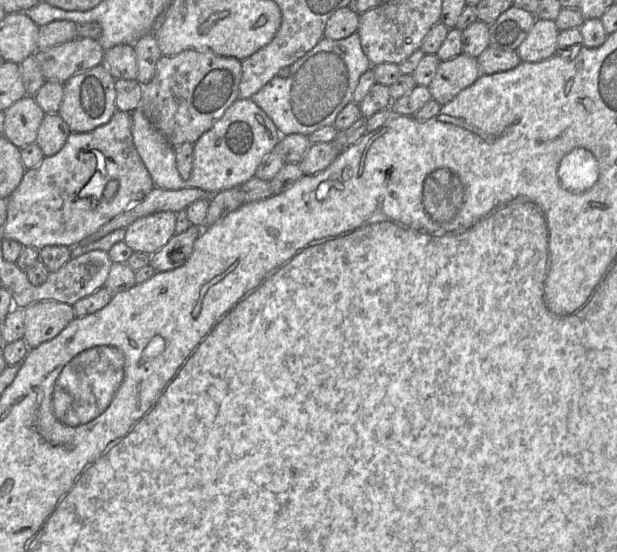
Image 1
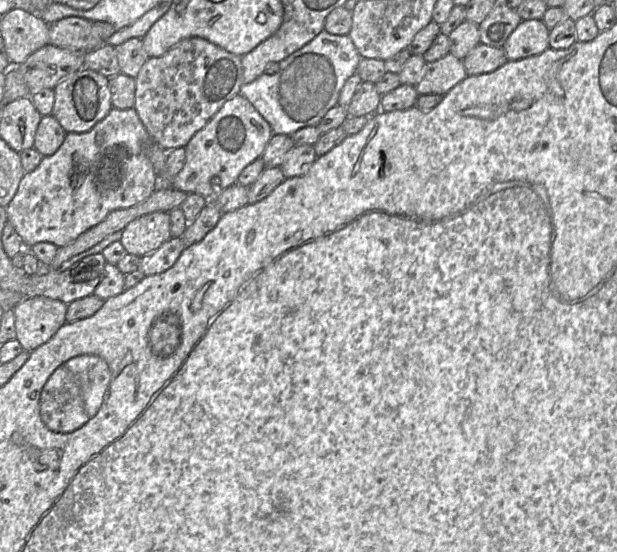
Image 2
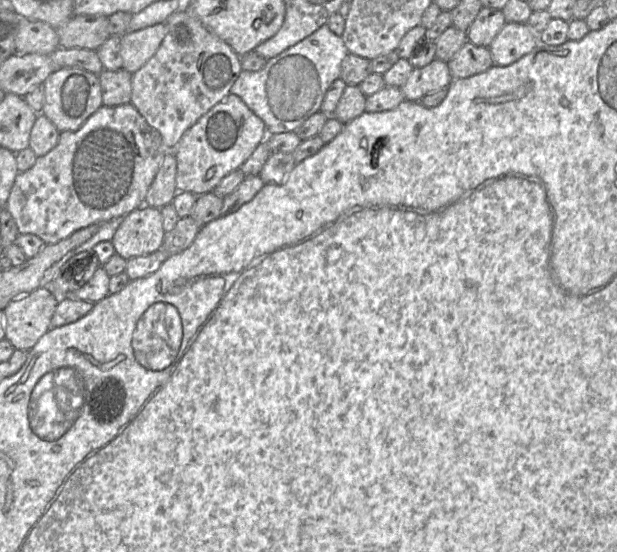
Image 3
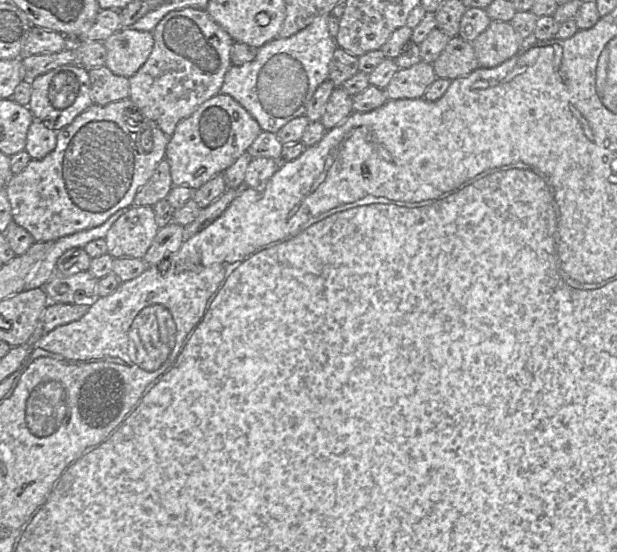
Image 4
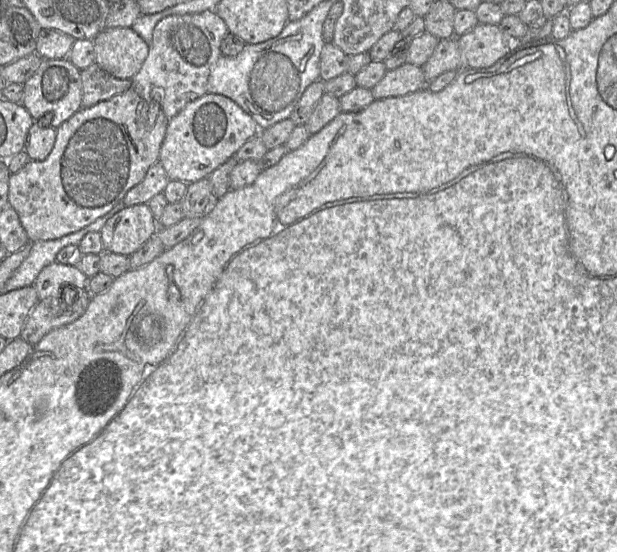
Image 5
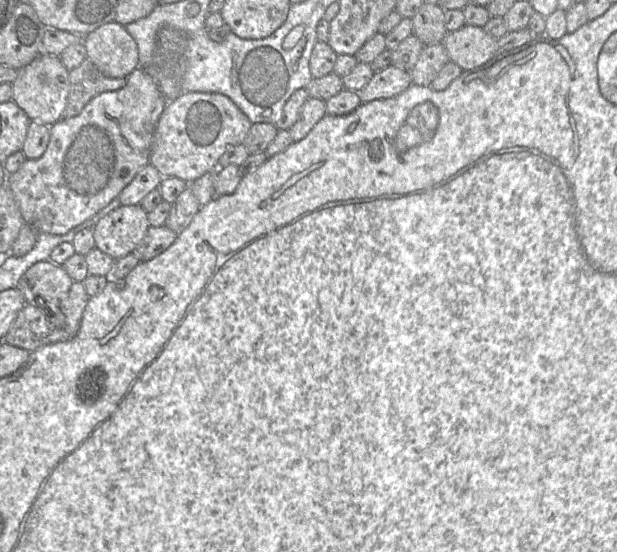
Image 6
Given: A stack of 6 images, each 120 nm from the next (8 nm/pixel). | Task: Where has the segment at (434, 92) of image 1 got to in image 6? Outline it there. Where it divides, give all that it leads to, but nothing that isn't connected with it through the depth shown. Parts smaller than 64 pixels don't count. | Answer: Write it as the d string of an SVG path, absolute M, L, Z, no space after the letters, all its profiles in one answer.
M390 65L381 71L375 72L363 89L354 92L358 94L362 103L365 103L399 95L411 85L410 71Z

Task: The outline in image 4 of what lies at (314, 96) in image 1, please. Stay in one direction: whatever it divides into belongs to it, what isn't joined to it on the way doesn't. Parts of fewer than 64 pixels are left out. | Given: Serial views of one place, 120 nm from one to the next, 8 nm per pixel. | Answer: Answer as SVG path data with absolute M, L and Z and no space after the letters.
M329 15L317 17L311 24L288 38L275 38L257 50L256 57L241 66L231 65L220 89L235 99L258 122L262 131L276 133L294 118L303 116L317 87L329 78L329 64L337 44L328 29Z

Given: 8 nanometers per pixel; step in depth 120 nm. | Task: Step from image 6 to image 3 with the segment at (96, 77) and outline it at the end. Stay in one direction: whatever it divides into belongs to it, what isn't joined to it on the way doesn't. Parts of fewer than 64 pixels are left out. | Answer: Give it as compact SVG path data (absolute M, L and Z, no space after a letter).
M104 69L98 74L101 91L102 102L104 106L119 106L127 104L131 101L132 93L132 74L124 69L109 71Z

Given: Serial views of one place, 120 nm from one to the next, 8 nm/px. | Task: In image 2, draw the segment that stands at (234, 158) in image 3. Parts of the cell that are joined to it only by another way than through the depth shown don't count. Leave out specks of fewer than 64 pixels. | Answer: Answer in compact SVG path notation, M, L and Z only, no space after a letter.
M239 93L226 101L208 123L196 132L185 148L185 164L171 180L170 186L186 194L199 194L213 200L226 188L237 183L242 170L261 158L273 135L270 124Z

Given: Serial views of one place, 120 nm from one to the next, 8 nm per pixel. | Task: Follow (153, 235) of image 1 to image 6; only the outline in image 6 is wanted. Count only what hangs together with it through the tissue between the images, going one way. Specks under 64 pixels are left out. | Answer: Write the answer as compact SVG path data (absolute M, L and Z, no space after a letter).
M140 204L121 205L92 228L96 247L114 260L120 259L143 240L150 224Z

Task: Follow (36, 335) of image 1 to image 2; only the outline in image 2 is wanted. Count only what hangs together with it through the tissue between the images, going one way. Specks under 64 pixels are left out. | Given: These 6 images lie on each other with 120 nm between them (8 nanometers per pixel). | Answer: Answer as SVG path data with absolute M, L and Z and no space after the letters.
M44 296L26 298L17 304L13 311L15 314L16 339L20 342L24 351L31 352L46 343L66 323L67 307L60 300Z

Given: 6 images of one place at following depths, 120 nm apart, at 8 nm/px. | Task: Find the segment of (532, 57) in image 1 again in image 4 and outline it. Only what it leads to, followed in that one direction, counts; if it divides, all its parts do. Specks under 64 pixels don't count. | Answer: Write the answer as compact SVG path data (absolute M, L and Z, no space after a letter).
M491 21L471 44L479 67L493 68L512 58L523 40L509 22Z

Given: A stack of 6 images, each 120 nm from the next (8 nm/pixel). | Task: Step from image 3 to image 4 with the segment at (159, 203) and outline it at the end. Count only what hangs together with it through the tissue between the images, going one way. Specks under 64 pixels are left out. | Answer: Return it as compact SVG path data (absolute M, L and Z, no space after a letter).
M164 158L155 169L150 179L136 193L133 206L154 206L166 199L173 187L170 165Z

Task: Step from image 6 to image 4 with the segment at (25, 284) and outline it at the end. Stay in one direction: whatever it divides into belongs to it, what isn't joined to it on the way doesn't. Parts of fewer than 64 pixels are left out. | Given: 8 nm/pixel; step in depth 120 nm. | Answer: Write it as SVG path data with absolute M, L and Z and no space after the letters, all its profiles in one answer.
M79 271L69 275L55 273L42 287L49 303L89 304L96 296L98 279L90 272Z

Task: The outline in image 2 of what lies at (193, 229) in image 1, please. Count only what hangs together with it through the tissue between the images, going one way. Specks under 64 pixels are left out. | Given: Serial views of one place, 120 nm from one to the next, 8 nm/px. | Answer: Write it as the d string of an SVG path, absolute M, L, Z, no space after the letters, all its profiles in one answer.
M171 237L157 250L140 258L139 268L146 276L158 274L171 268L186 248L180 237Z

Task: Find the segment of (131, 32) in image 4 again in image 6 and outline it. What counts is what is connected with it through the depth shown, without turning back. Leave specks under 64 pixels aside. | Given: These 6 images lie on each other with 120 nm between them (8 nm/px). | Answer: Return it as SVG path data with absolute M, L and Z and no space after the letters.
M116 21L101 25L82 37L82 42L87 58L107 77L126 78L139 67L137 44Z

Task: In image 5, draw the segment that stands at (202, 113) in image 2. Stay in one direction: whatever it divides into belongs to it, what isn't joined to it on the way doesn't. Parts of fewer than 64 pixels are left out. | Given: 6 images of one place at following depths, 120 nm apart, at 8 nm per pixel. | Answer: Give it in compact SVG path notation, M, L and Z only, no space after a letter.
M215 10L185 15L170 15L161 19L155 26L152 44L142 67L132 78L132 88L146 102L156 102L170 120L189 102L207 93L207 82L214 63L222 55L220 45L229 30Z

